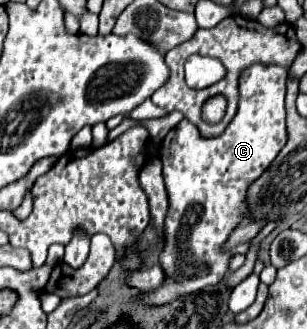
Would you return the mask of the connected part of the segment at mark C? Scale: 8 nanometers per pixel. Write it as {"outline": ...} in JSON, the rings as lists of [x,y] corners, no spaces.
{"outline":[[[253,65],[253,69],[243,71],[239,81],[239,111],[223,135],[203,139],[195,125],[183,119],[161,141],[159,153],[169,193],[169,215],[165,221],[167,239],[161,251],[161,265],[167,273],[167,281],[153,293],[147,293],[147,303],[161,305],[183,293],[195,293],[207,285],[217,285],[227,273],[229,257],[247,251],[247,243],[231,249],[231,253],[223,253],[221,247],[231,229],[235,229],[247,213],[247,185],[271,165],[279,149],[287,143],[285,83],[285,67]]]}

